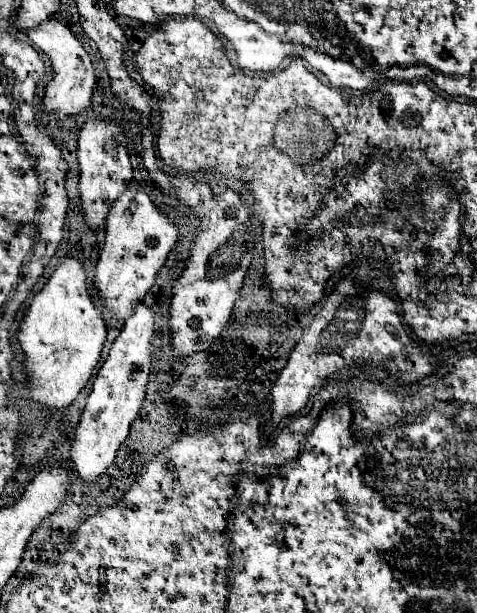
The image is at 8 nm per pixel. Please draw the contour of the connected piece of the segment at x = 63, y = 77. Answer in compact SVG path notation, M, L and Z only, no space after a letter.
M55 19L41 23L37 29L31 29L27 33L27 37L31 39L31 43L35 47L39 47L51 59L51 67L53 67L53 79L47 83L45 95L41 101L41 109L45 111L45 115L49 115L47 119L59 121L63 117L73 117L73 115L79 115L85 109L89 109L91 93L93 93L93 85L95 85L95 73L93 73L89 55L85 51L85 47L77 41L77 37Z

